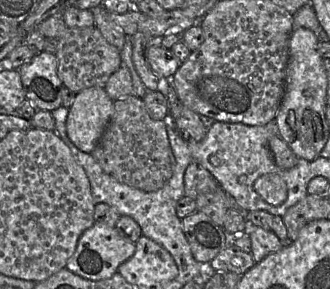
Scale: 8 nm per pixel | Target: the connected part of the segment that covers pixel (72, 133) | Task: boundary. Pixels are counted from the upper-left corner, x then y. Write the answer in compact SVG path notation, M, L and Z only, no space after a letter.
M101 87L86 88L75 95L67 116L66 132L79 150L91 153L95 149L112 117L113 103Z

